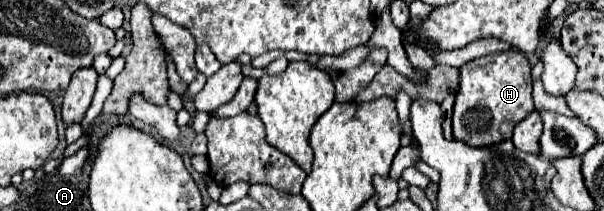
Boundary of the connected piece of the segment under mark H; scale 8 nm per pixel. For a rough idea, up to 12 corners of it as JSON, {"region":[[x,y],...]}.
{"region":[[509,50],[461,68],[453,140],[509,140],[533,110],[531,66]]}

